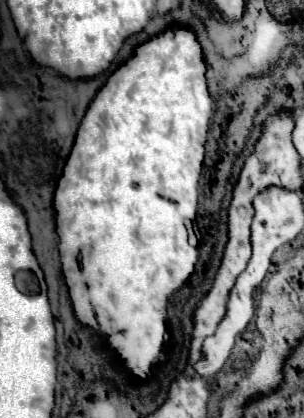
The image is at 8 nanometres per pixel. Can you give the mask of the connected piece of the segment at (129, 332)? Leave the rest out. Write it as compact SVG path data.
M175 27L167 29L165 33L149 39L143 43L135 55L121 65L103 85L103 89L97 93L97 97L91 101L79 131L75 145L71 149L71 155L63 167L61 179L55 189L55 199L53 199L53 209L55 209L55 231L59 237L59 259L63 267L63 277L69 289L69 299L73 303L73 313L75 317L85 325L101 333L105 345L115 351L115 355L123 361L125 369L133 373L135 377L149 379L157 371L157 365L165 361L165 345L171 341L171 331L167 325L167 307L169 299L183 287L183 283L193 275L195 263L199 259L199 241L201 241L201 231L197 227L197 205L199 205L199 177L201 177L201 167L203 167L203 155L205 155L205 137L209 131L209 121L213 113L213 101L207 91L207 81L205 81L205 71L207 65L201 55L201 47L197 43L197 37L191 29L185 27Z

